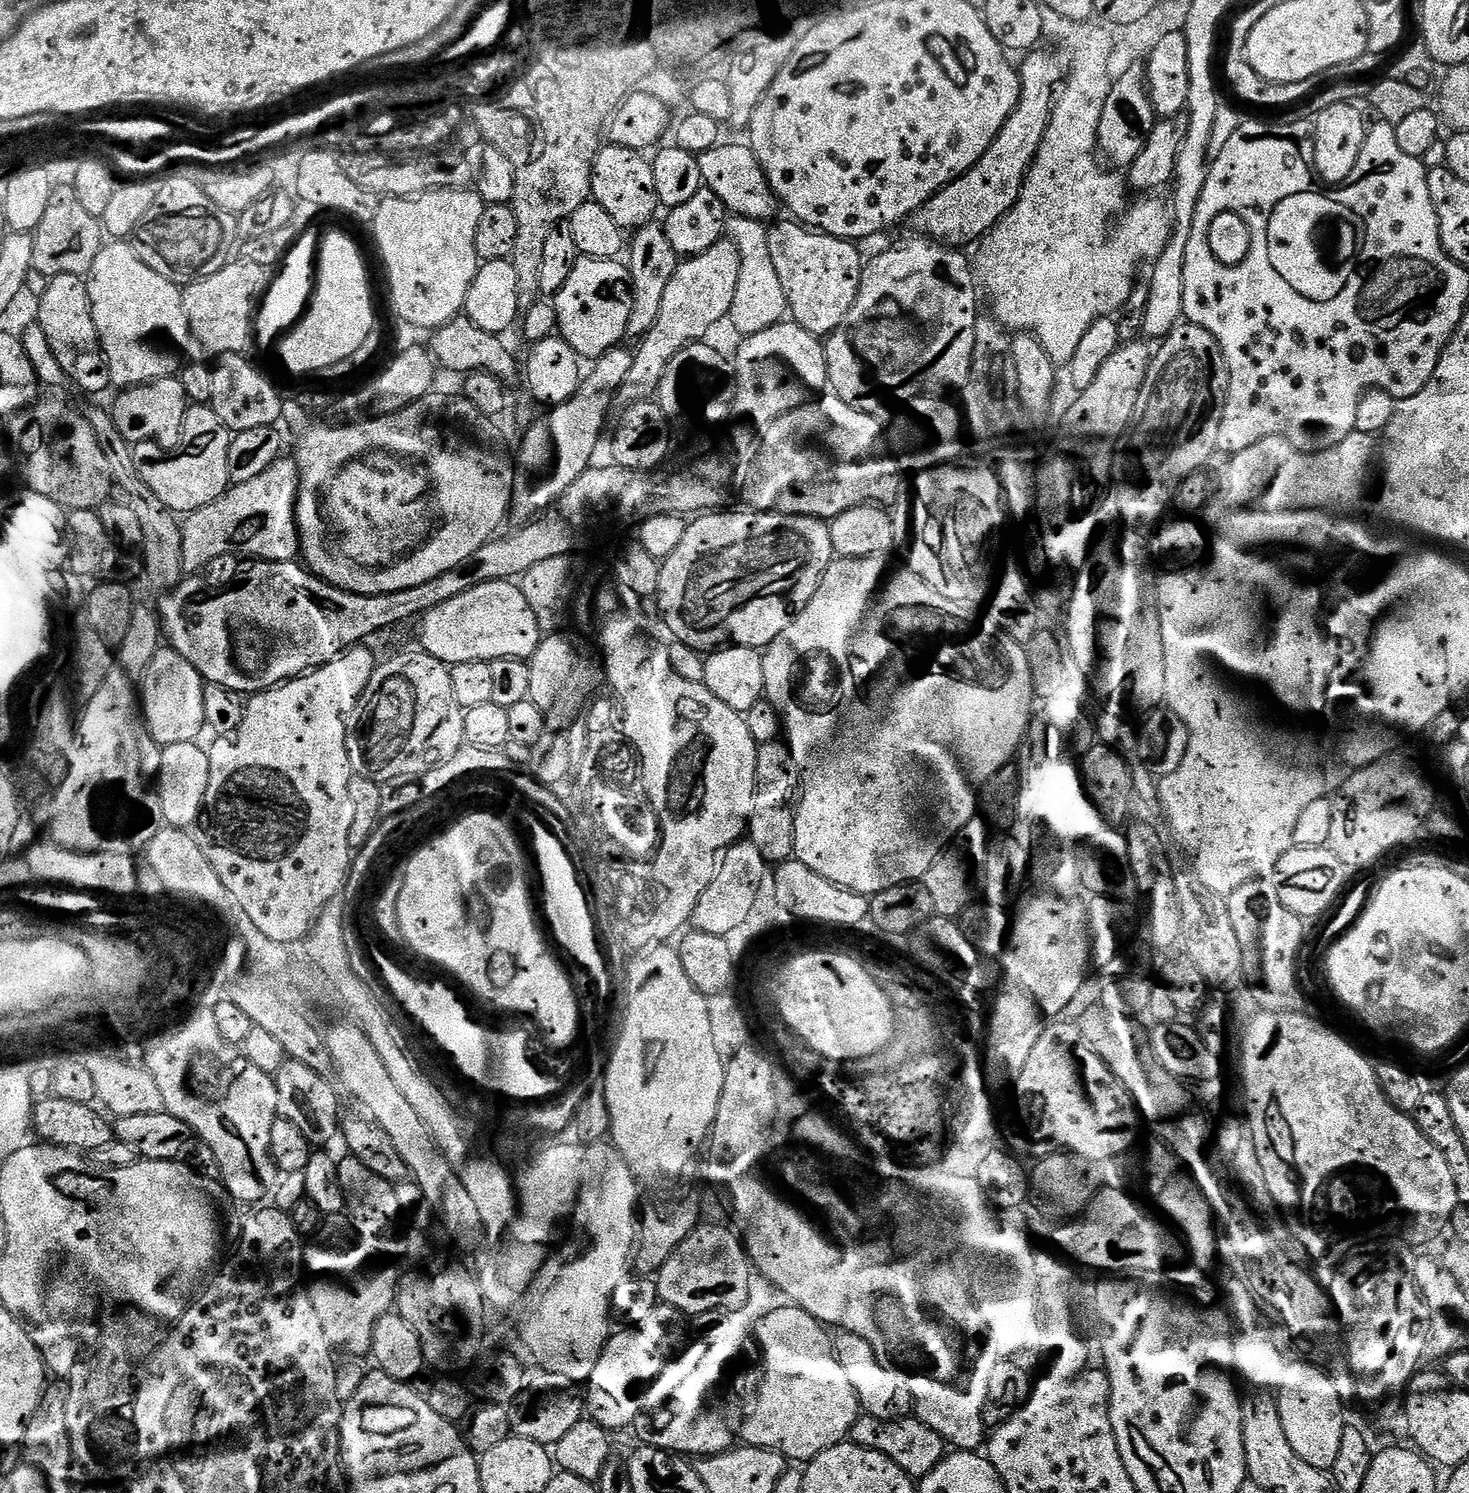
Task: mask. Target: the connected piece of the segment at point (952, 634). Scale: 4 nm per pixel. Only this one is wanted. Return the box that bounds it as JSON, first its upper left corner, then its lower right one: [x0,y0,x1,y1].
[762,555,1034,898]

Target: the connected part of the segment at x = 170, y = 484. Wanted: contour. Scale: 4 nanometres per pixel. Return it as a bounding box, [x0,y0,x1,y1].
[132,404,233,514]

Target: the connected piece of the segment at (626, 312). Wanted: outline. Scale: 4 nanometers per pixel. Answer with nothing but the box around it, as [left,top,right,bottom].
[554,259,632,358]

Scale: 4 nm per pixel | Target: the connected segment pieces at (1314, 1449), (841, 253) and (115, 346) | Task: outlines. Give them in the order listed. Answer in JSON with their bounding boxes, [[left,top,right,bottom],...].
[[1274,1360,1346,1470],[768,222,865,338],[86,242,190,389]]

